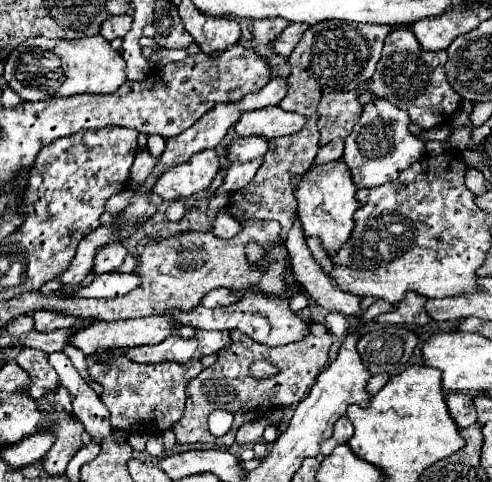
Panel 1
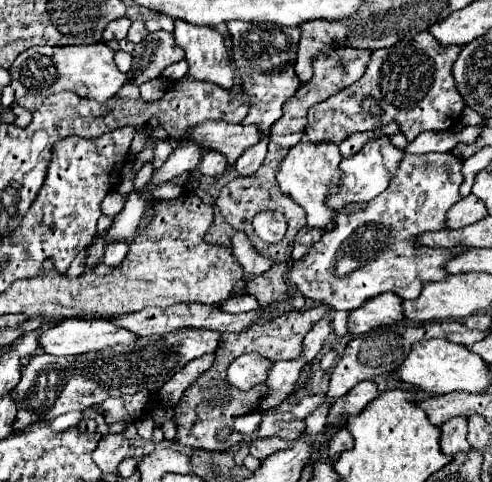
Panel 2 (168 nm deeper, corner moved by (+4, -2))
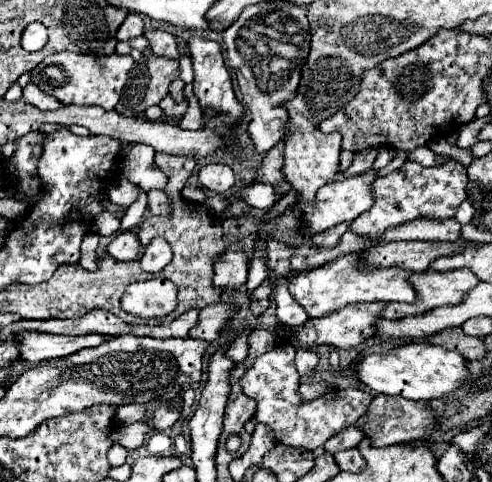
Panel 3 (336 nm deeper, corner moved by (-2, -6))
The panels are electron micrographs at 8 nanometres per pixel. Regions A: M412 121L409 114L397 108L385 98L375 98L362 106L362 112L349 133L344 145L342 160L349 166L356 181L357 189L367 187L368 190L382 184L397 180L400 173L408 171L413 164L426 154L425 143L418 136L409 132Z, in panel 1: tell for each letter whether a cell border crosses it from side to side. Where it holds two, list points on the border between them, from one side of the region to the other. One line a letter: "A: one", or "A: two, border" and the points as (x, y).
A: one

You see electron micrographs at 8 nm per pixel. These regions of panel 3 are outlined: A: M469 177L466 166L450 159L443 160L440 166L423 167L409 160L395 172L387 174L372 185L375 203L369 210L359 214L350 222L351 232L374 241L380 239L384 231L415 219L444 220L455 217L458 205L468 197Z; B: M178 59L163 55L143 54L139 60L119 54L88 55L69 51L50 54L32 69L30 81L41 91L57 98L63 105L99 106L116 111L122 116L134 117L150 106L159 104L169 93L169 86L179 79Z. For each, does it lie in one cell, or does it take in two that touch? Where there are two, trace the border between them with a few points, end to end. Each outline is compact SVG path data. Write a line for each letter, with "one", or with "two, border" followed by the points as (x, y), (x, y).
A: one
B: two, border (134, 62), (128, 71), (126, 83), (120, 98), (113, 108), (114, 110)

